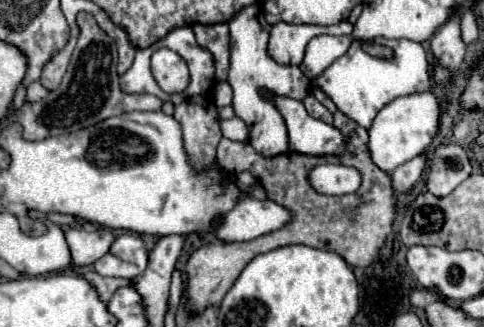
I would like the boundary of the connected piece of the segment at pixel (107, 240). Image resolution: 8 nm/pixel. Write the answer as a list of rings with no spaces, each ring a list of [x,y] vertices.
[[[68,228],[66,242],[72,252],[72,262],[76,266],[88,266],[88,264],[94,264],[98,258],[102,258],[110,250],[114,242],[114,234],[106,228],[96,232]]]

